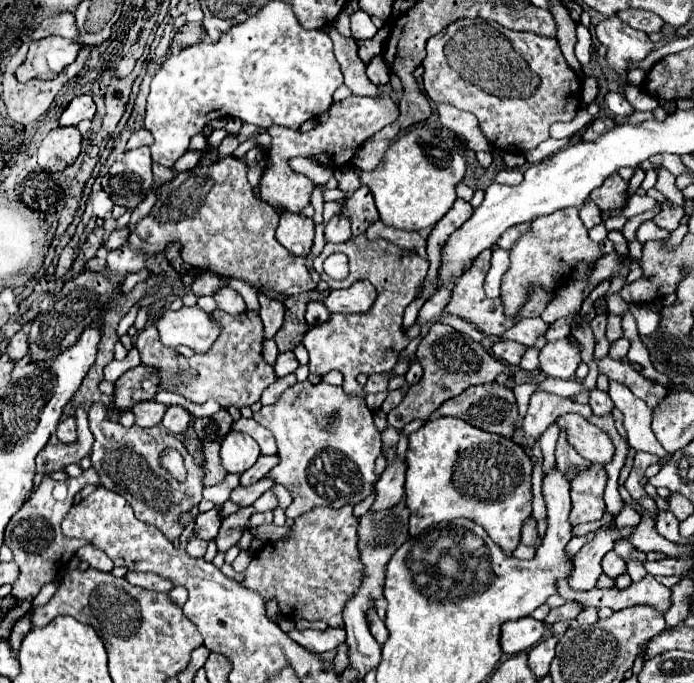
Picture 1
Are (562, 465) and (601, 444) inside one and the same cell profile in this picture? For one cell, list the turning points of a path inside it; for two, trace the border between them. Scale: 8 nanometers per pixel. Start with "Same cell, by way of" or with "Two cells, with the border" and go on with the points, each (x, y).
Two cells, with the border (560, 432), (566, 433), (566, 438), (568, 439), (568, 442), (577, 450), (577, 453), (581, 457), (584, 457), (590, 464)

